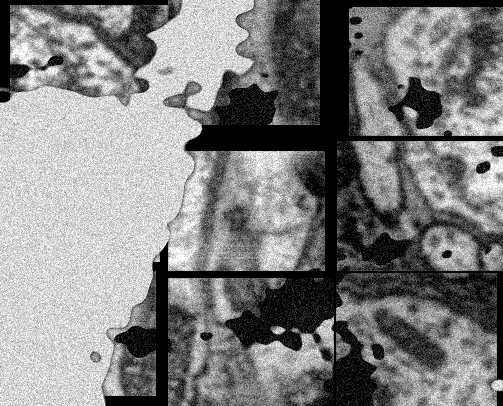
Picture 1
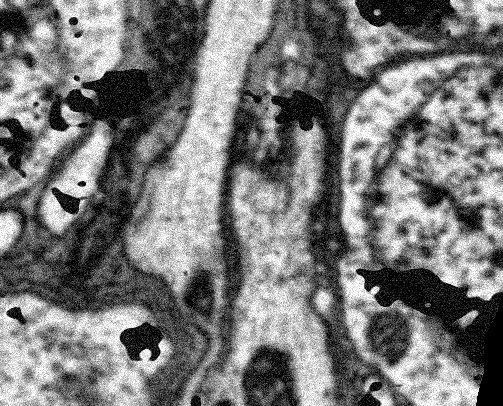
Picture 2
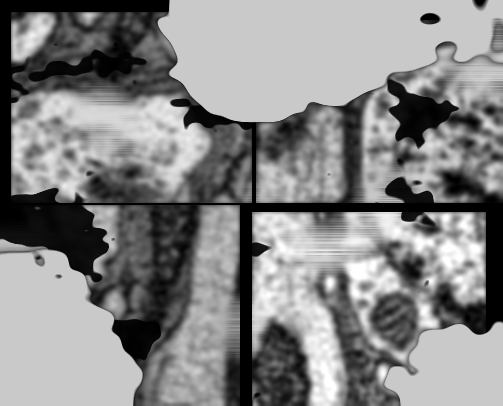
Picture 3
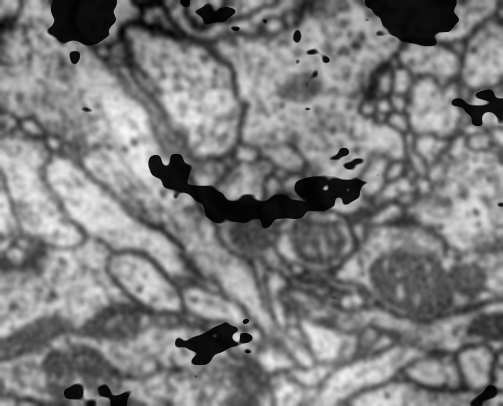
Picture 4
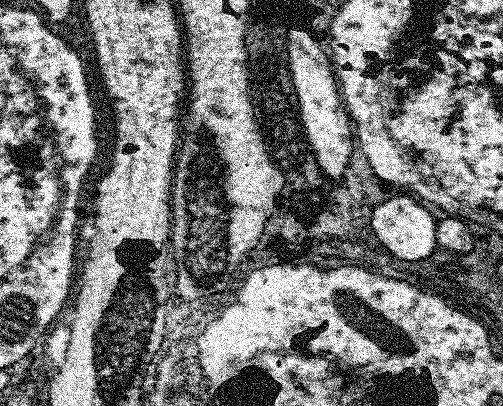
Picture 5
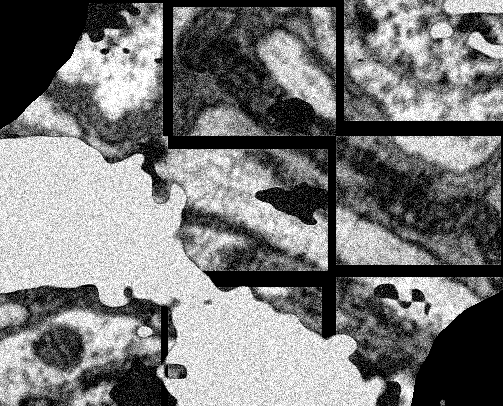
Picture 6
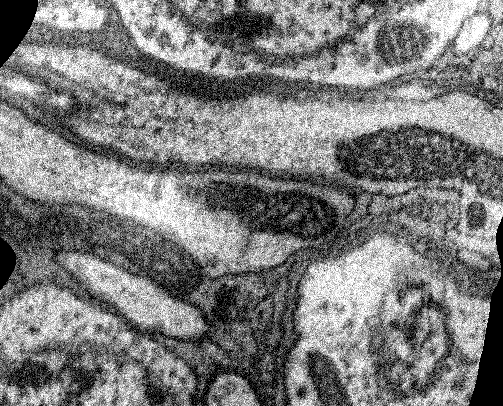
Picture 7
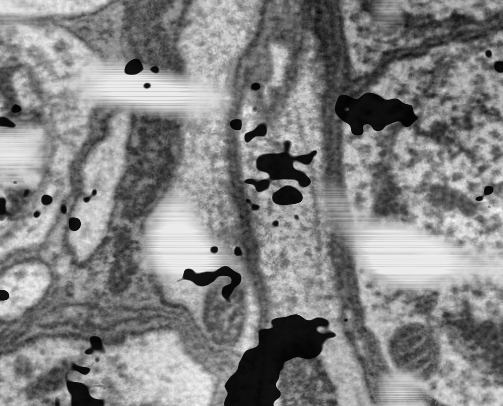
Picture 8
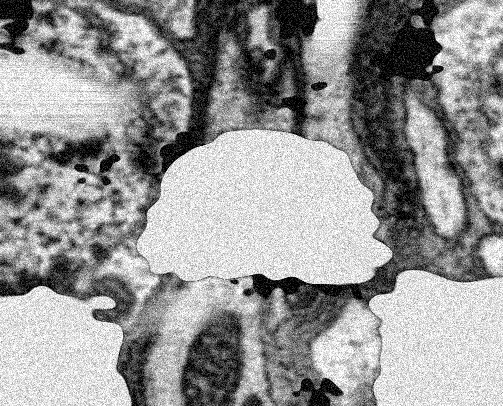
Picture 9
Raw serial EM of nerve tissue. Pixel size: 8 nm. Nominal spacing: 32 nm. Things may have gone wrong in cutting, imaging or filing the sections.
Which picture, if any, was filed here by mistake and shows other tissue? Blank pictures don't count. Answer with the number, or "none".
4

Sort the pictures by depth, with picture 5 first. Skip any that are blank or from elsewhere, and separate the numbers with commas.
5, 7, 1, 8, 9, 3, 2, 6

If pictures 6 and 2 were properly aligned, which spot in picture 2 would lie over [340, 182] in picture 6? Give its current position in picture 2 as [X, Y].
[171, 111]

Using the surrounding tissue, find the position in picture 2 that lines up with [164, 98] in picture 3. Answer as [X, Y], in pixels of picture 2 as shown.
[131, 304]

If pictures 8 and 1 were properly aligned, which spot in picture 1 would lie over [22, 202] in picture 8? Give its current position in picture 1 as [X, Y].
[451, 169]

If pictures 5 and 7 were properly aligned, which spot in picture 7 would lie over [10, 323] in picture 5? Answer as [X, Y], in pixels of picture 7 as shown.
[408, 39]

